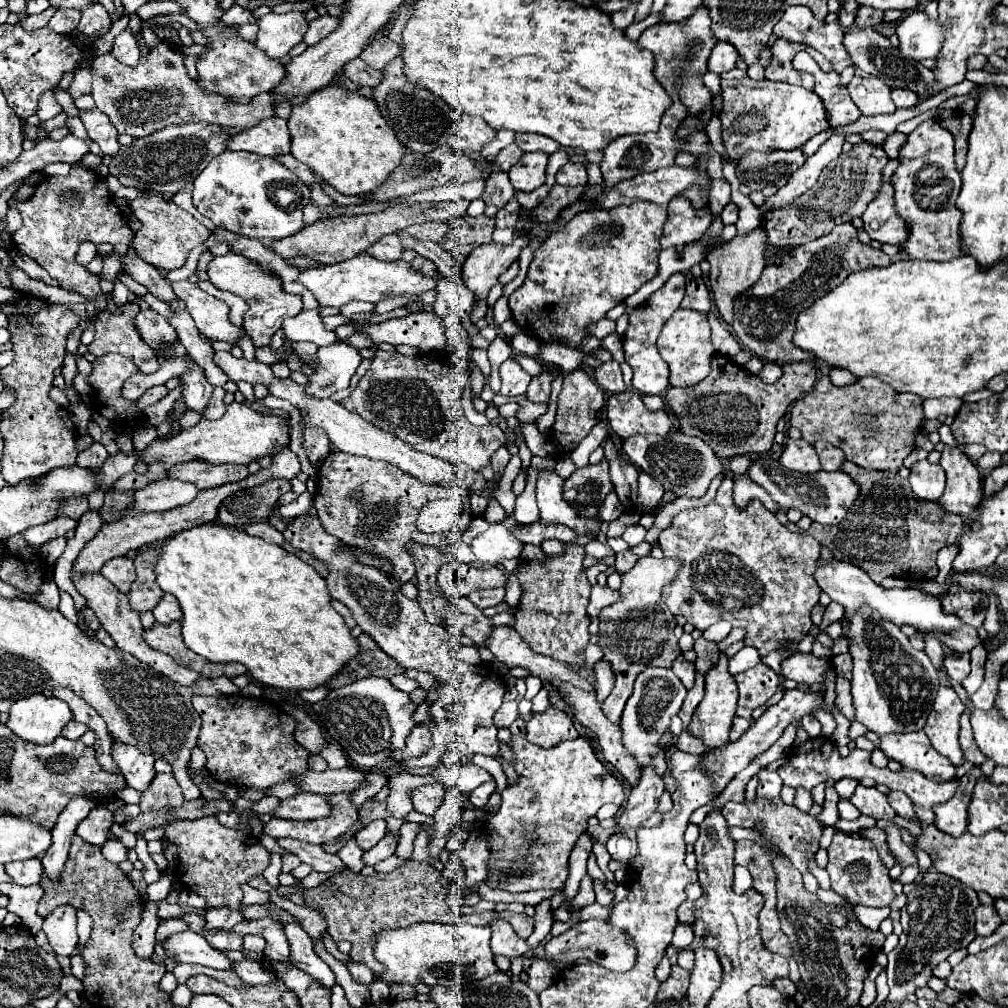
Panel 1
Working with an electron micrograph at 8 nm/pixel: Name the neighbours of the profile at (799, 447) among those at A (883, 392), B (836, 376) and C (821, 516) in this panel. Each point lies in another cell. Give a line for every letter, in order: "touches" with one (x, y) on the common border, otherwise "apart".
A: touches (808, 441)
B: apart
C: touches (795, 470)

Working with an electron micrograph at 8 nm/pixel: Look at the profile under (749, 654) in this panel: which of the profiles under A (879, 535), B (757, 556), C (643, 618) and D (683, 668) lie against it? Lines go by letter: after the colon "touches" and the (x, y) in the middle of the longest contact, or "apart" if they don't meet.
A: apart
B: touches (755, 648)
C: apart
D: apart

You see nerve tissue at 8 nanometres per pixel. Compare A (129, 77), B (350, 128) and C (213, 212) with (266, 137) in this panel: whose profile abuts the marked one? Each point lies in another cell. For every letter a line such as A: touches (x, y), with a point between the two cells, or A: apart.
A: touches (258, 122)
B: touches (289, 135)
C: touches (250, 151)

